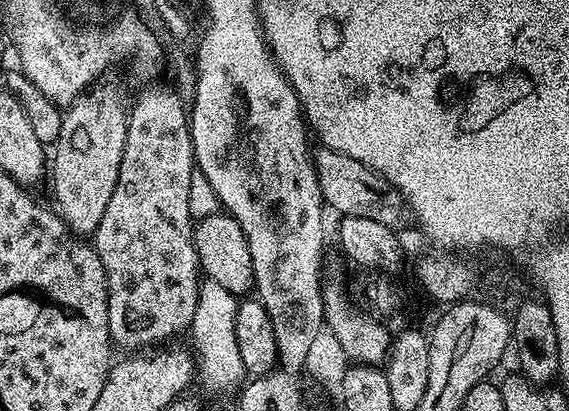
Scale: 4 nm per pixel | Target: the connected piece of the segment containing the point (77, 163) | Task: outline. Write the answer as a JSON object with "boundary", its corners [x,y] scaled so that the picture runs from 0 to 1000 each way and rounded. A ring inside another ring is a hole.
{"boundary":[[[186,197],[167,202],[114,265],[91,370],[95,496],[134,574],[158,574],[151,569],[169,562],[185,526],[188,533],[223,345],[228,243],[207,202]]]}

